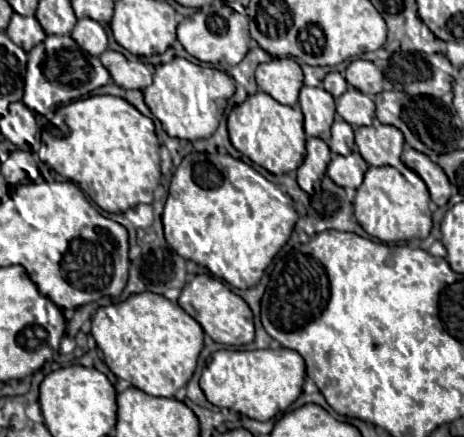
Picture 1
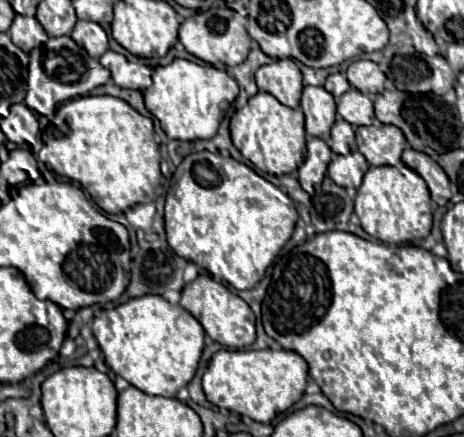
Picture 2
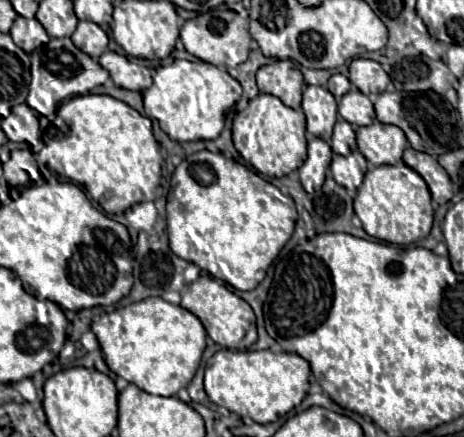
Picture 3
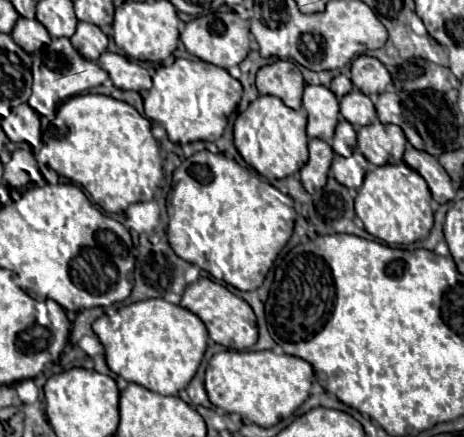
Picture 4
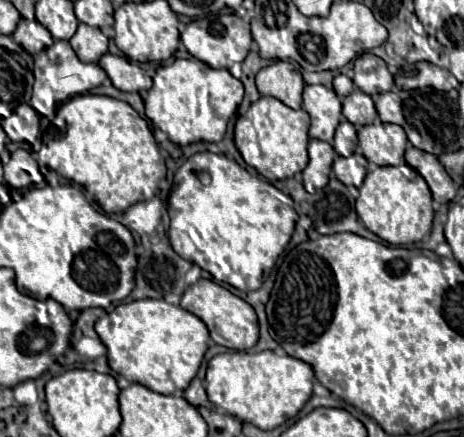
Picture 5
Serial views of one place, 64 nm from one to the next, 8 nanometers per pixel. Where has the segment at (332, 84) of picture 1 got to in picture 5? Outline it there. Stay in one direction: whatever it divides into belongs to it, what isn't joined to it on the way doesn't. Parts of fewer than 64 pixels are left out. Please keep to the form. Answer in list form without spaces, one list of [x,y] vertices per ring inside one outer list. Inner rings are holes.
[[[338,74],[338,76],[334,78],[334,92],[336,92],[340,98],[348,96],[352,90],[354,90],[354,82],[352,82],[348,76]]]

